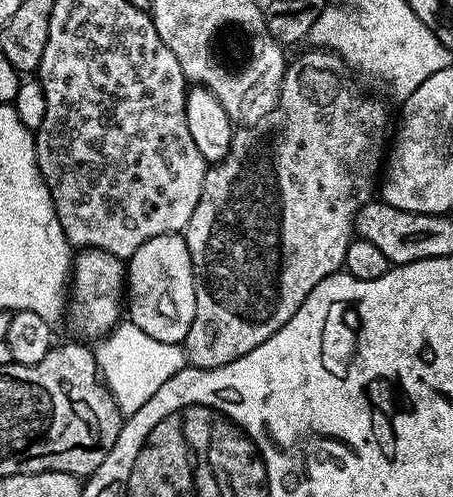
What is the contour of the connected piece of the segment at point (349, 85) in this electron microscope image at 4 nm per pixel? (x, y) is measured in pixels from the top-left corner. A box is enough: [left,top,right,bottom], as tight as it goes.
[184,48,389,370]

